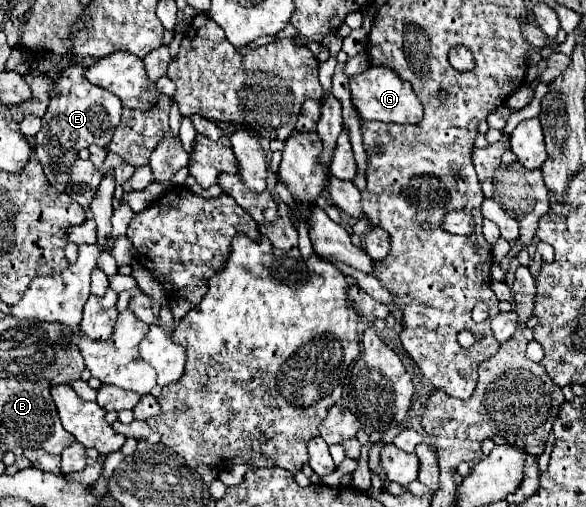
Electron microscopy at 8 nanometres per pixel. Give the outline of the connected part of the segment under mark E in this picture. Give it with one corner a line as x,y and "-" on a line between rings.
73,66
65,70
57,80
59,96
51,96
49,108
45,112
43,128
35,136
35,152
43,166
43,172
47,180
59,190
65,192
69,184
67,168
77,160
77,154
81,148
89,148
91,144
97,144
101,148
109,146
109,140
113,140
113,132
119,126
121,116
121,100
99,88
93,86
89,80
85,80
85,66

